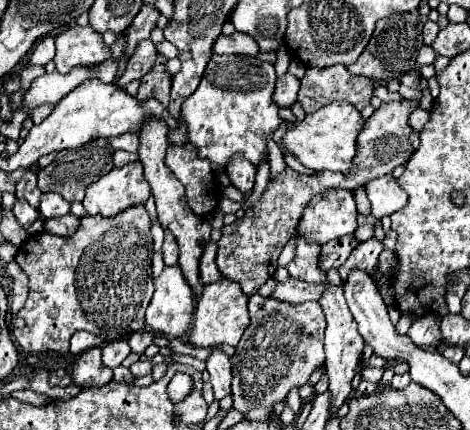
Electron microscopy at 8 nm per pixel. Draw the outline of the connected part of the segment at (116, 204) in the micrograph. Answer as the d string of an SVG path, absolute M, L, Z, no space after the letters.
M126 164L114 168L98 182L88 186L84 198L84 210L88 214L100 214L104 218L116 216L128 206L144 204L150 196L150 184L142 176L142 164Z

